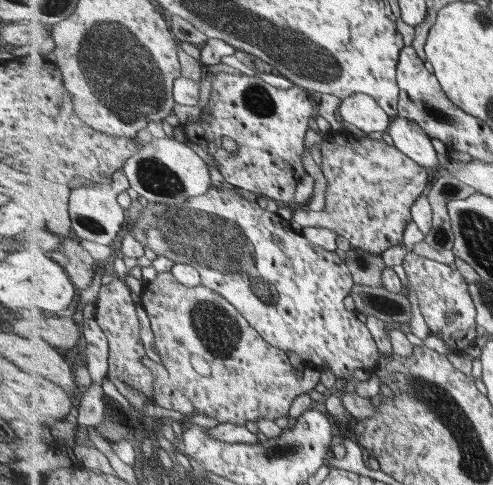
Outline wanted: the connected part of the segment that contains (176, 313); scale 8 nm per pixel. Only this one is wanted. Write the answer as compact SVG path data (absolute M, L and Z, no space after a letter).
M164 272L158 273L155 280L145 283L140 297L150 319L154 346L159 350L158 360L167 368L175 388L193 402L195 414L213 417L219 424L233 423L239 426L249 420L261 425L281 416L289 418L293 402L306 393L289 356L265 341L244 314L221 293L205 284L189 287L172 272Z

